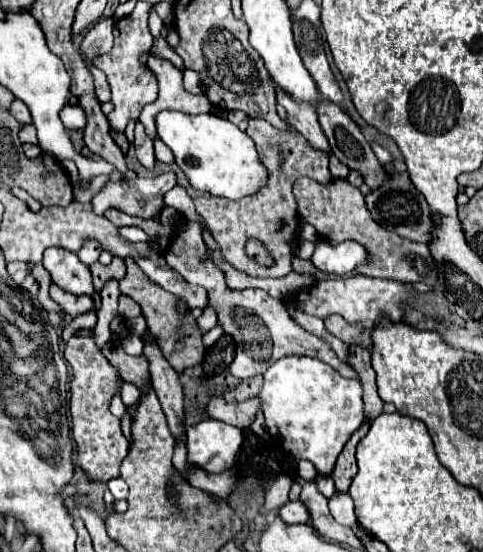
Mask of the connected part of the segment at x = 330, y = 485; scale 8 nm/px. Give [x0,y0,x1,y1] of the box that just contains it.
[316,475,336,499]

